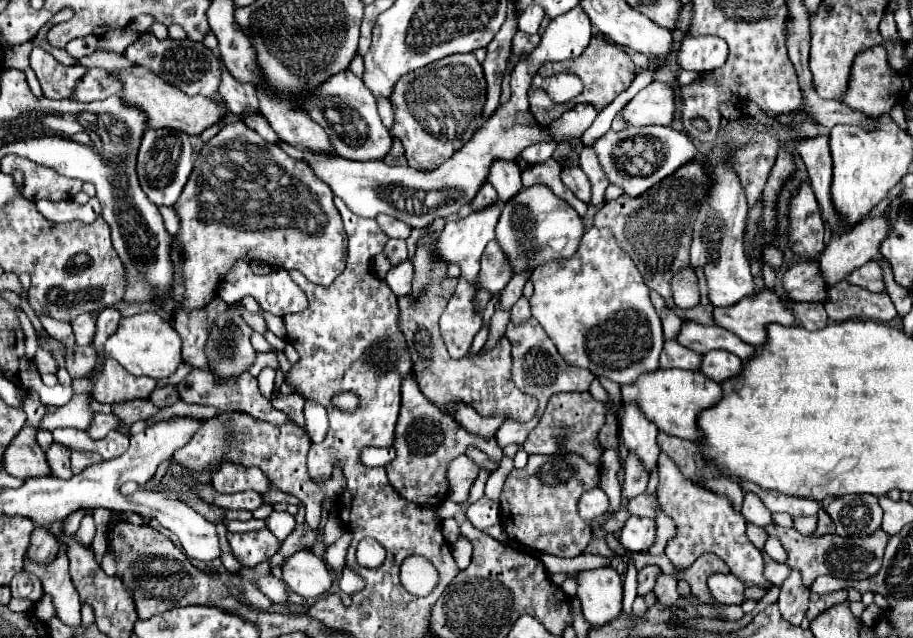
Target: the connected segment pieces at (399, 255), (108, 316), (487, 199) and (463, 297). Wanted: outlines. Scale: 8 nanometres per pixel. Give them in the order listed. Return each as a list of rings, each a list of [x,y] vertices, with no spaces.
[[[389,239],[385,245],[385,255],[391,259],[391,265],[397,265],[407,259],[407,247],[403,239]]]
[[[105,307],[101,313],[99,313],[99,319],[97,319],[97,331],[95,331],[95,339],[93,339],[93,347],[95,351],[99,353],[99,359],[97,359],[97,365],[101,365],[101,361],[105,359],[105,355],[101,353],[103,349],[103,343],[105,339],[115,333],[115,325],[119,323],[121,319],[121,311],[117,307]]]
[[[485,181],[481,185],[481,189],[477,191],[477,195],[471,201],[471,209],[483,209],[485,205],[491,205],[493,201],[497,201],[497,191],[493,189],[493,185],[489,181]]]
[[[459,277],[457,289],[447,303],[447,309],[441,315],[441,337],[447,345],[447,351],[453,359],[461,359],[467,355],[473,337],[481,329],[481,317],[475,315],[471,299],[475,295],[475,287],[469,285],[463,277]]]

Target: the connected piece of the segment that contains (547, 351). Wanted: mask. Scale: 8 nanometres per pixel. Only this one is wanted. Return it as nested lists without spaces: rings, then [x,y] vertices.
[[[529,319],[527,323],[521,323],[521,325],[507,325],[505,337],[511,341],[511,347],[513,347],[511,379],[521,391],[531,393],[539,401],[537,413],[543,413],[543,409],[553,393],[587,391],[591,381],[595,379],[595,375],[589,369],[581,369],[581,367],[573,367],[573,365],[565,363],[563,357],[559,355],[559,351],[555,349],[553,341],[547,337],[543,327],[535,319]]]

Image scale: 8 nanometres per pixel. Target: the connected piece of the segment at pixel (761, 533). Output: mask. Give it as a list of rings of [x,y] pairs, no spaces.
[[[747,523],[747,537],[749,537],[749,541],[757,547],[757,549],[763,549],[763,545],[765,545],[765,541],[767,541],[767,533],[765,533],[765,529],[761,527],[757,527],[757,525],[751,525],[751,523]]]

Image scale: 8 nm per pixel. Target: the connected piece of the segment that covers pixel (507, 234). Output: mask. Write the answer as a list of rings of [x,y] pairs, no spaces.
[[[537,183],[521,189],[503,205],[495,233],[497,245],[513,265],[513,275],[517,275],[549,261],[573,257],[585,233],[585,223],[567,201],[559,199],[547,185]]]

